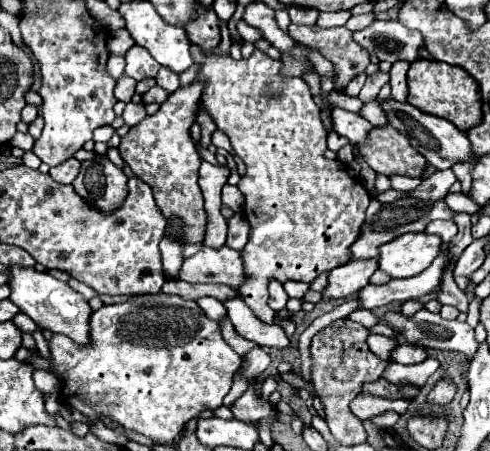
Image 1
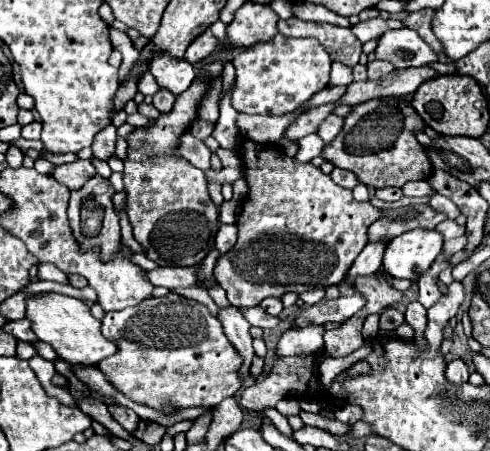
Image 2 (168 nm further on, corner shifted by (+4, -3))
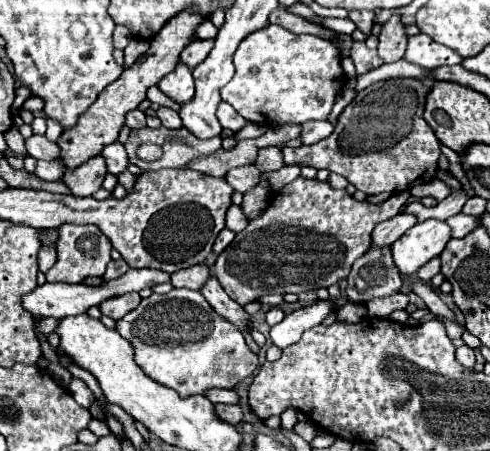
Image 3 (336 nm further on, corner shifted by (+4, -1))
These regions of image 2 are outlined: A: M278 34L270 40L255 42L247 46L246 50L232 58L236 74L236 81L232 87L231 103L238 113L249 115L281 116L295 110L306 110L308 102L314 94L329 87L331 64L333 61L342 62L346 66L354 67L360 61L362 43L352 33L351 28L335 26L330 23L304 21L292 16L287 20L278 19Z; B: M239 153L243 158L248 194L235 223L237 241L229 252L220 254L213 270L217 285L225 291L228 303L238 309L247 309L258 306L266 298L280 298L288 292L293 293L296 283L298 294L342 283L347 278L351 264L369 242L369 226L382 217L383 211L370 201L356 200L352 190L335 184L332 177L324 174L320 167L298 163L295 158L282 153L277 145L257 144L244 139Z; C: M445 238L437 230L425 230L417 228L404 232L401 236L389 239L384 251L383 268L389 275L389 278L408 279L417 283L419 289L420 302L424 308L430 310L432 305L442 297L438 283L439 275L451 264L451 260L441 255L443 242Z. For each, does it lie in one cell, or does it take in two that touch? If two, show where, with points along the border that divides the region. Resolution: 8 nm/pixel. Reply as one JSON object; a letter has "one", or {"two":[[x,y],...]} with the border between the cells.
{"A":{"two":[[278,32],[293,37],[314,37],[319,41],[332,61]]},"B":"one","C":{"two":[[440,255],[429,268],[416,281]]}}

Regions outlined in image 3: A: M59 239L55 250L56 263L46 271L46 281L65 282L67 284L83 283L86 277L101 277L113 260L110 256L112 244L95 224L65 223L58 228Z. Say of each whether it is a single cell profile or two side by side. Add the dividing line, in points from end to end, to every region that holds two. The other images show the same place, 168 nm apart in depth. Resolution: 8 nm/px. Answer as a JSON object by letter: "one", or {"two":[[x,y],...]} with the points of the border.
{"A":"one"}

